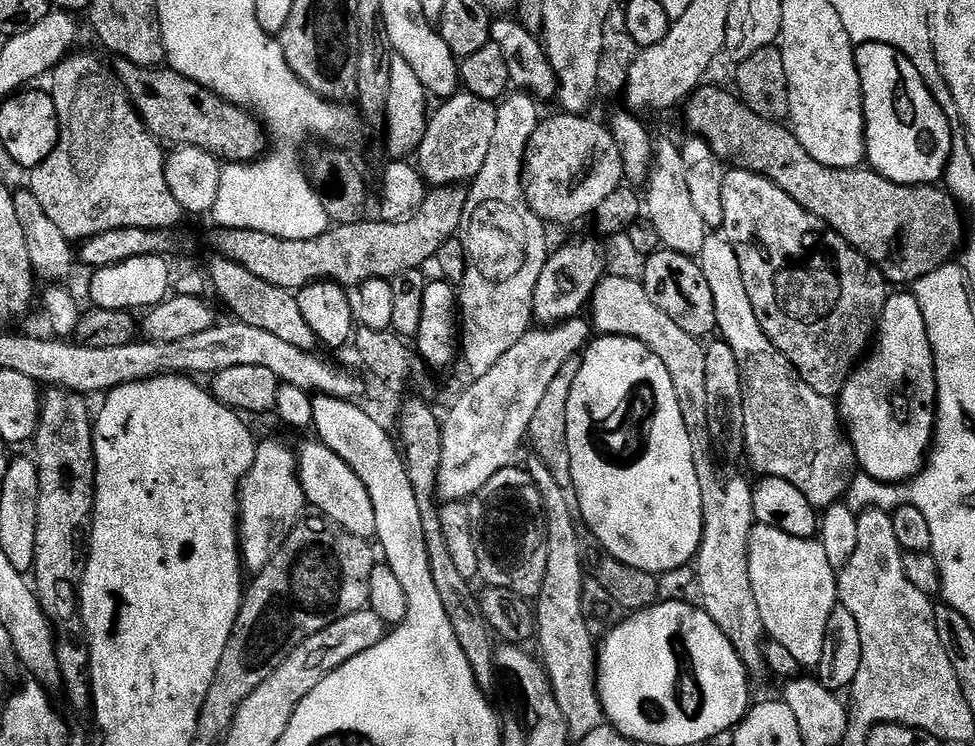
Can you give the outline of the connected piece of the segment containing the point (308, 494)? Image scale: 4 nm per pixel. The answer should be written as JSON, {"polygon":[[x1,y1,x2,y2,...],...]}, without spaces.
{"polygon":[[313,442,298,448,298,471,305,501,312,504,317,513,323,514,337,528,345,528,357,541,375,537,374,506,370,494,358,475,324,444]]}

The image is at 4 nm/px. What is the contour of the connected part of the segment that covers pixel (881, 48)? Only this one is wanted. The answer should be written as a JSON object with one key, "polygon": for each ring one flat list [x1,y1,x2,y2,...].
{"polygon":[[861,44,856,48,856,65,860,75,860,93,864,95,864,151,871,171,879,172,895,184,932,186,943,181,954,141,949,113,922,82,914,62,897,48,885,44]]}

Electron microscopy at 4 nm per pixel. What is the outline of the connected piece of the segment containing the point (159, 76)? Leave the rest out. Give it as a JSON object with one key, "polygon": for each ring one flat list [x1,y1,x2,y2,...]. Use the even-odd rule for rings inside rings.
{"polygon":[[127,62,119,66,121,67,120,72,118,71,119,79,128,92,128,97,132,99,137,114,143,118,144,124,156,139,165,145,201,148,224,162,255,162,265,155,266,129,249,109,240,108,228,100,223,100,217,92,211,92,206,86,173,72,167,66,143,68]]}

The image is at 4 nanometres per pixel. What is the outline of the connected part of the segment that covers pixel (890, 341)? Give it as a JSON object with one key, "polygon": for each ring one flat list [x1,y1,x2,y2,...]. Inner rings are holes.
{"polygon":[[896,290,889,295,886,306,880,315,880,324,874,329,874,343,871,345,870,351,853,368,852,375,849,376,846,386,839,394,838,411,843,427,846,429,846,435,852,442,852,449,856,451,856,463,859,471,863,475,873,476,883,484,902,484,911,480,917,472,923,469,926,463,925,457,930,451,936,430,936,367,934,366,926,318,922,318,922,306,918,306,918,298,911,291]]}

